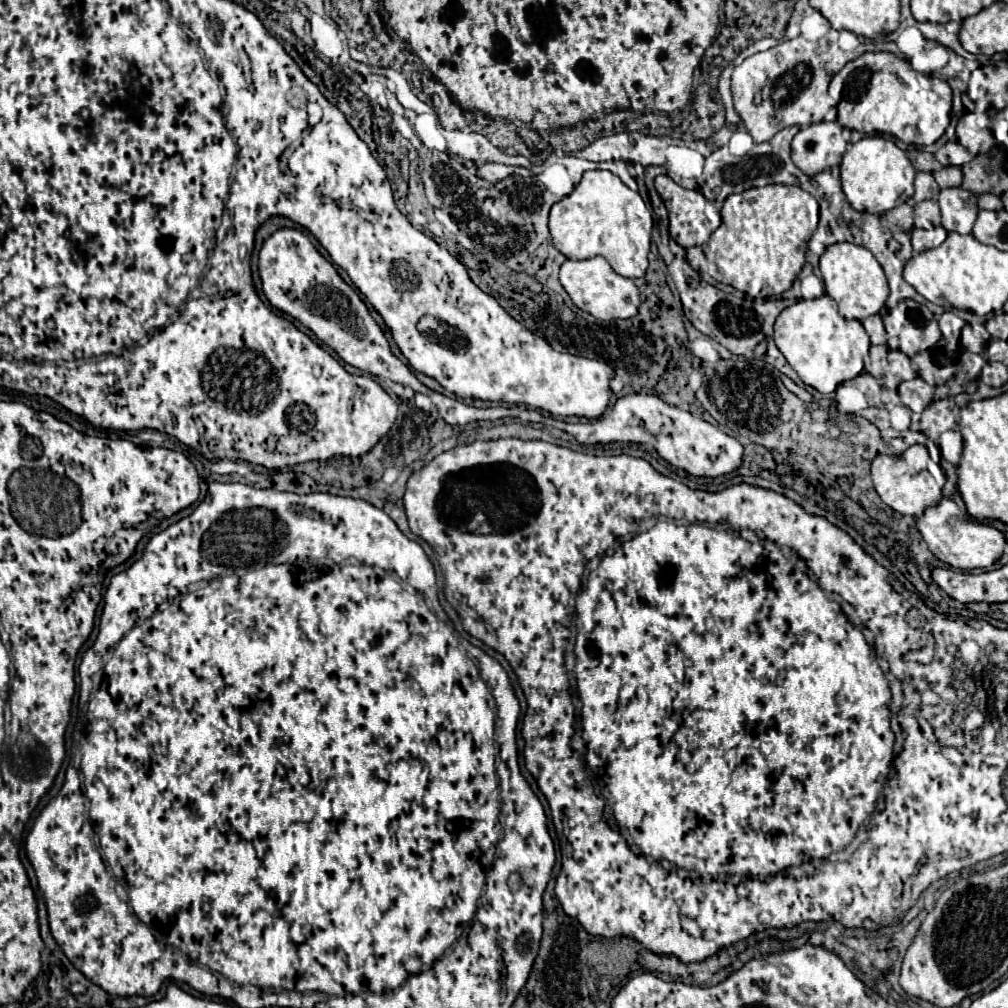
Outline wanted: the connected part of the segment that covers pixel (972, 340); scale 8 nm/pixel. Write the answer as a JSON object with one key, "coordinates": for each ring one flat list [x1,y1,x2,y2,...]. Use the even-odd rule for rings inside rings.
{"coordinates":[[970,323,964,325,962,339,960,339,960,343,962,343,964,349,968,349,972,353,984,353,988,341,990,341,990,333,986,331,984,325,980,325,980,323,976,323,976,325,970,325]]}

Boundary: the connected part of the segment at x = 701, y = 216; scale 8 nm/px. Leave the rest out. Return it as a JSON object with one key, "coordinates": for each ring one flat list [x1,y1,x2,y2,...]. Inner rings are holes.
{"coordinates":[[660,175,656,177,656,191,660,193,666,209,668,209,668,217,670,217,670,237,684,249,694,247,694,245,704,245,710,235,720,227,720,211,716,207,714,201,708,201,700,191,688,191,684,187,680,187,678,183,674,183,668,175]]}

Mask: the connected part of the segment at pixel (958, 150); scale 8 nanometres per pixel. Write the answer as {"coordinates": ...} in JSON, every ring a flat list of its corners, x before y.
{"coordinates":[[948,141,944,147,940,147,940,149,936,151,936,159,938,159,942,165,962,167,964,163,972,161,972,155,970,155,958,141]]}

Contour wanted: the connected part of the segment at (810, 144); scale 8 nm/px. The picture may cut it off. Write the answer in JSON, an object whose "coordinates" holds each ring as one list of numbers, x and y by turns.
{"coordinates":[[812,123,792,139,792,159,806,173,816,175,842,161,848,141,838,123]]}

